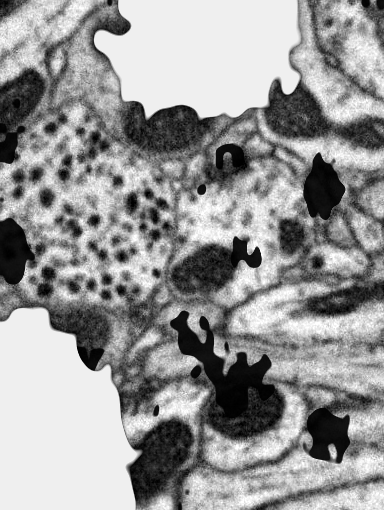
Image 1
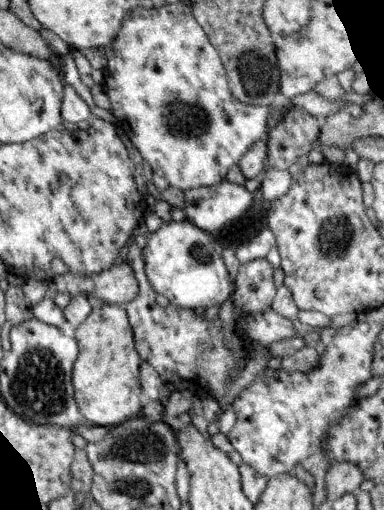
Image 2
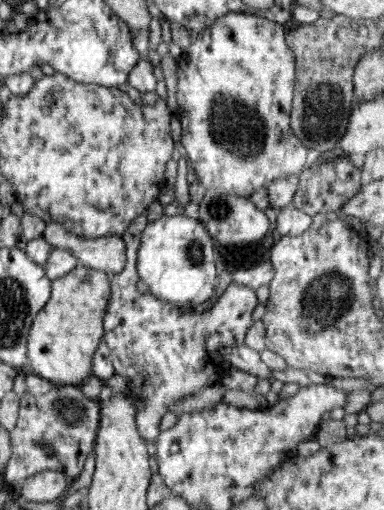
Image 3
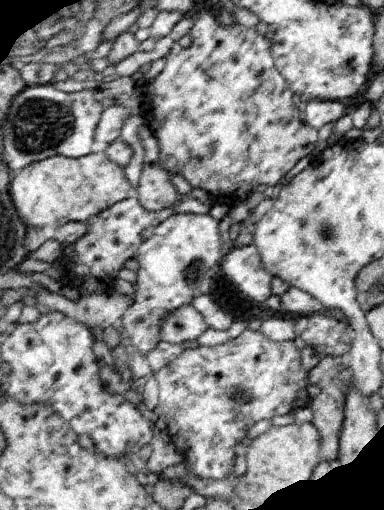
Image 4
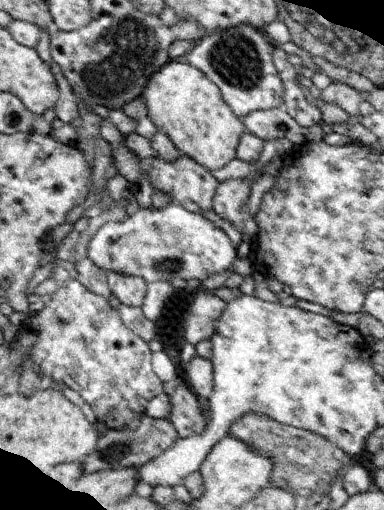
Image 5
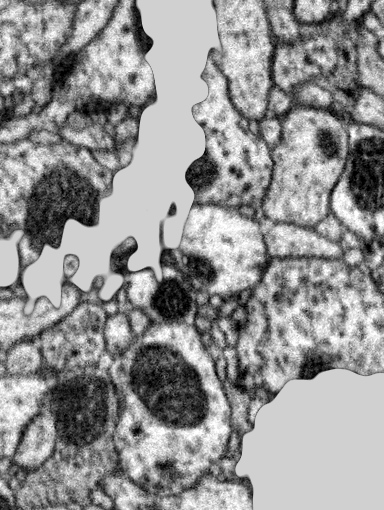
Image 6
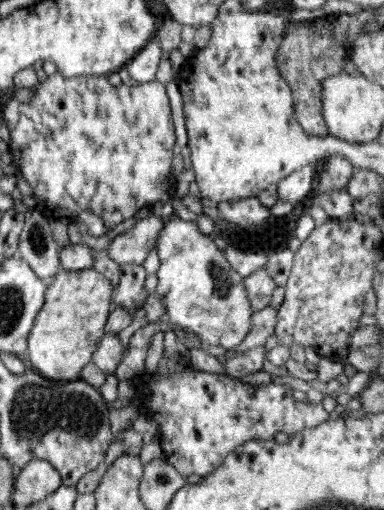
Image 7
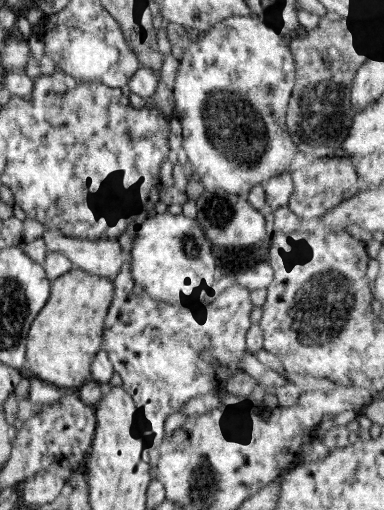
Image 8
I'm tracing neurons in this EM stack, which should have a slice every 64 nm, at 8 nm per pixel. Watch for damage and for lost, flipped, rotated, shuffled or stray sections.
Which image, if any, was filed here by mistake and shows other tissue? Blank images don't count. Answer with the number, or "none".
1

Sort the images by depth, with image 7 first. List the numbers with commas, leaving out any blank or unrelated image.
7, 5, 4, 2, 3, 8, 6

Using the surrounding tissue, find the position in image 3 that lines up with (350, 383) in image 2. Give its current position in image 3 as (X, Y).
(287, 435)

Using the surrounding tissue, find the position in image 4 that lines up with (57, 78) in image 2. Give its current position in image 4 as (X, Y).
(344, 93)

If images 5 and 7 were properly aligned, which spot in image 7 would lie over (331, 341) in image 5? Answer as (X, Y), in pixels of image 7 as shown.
(198, 92)

